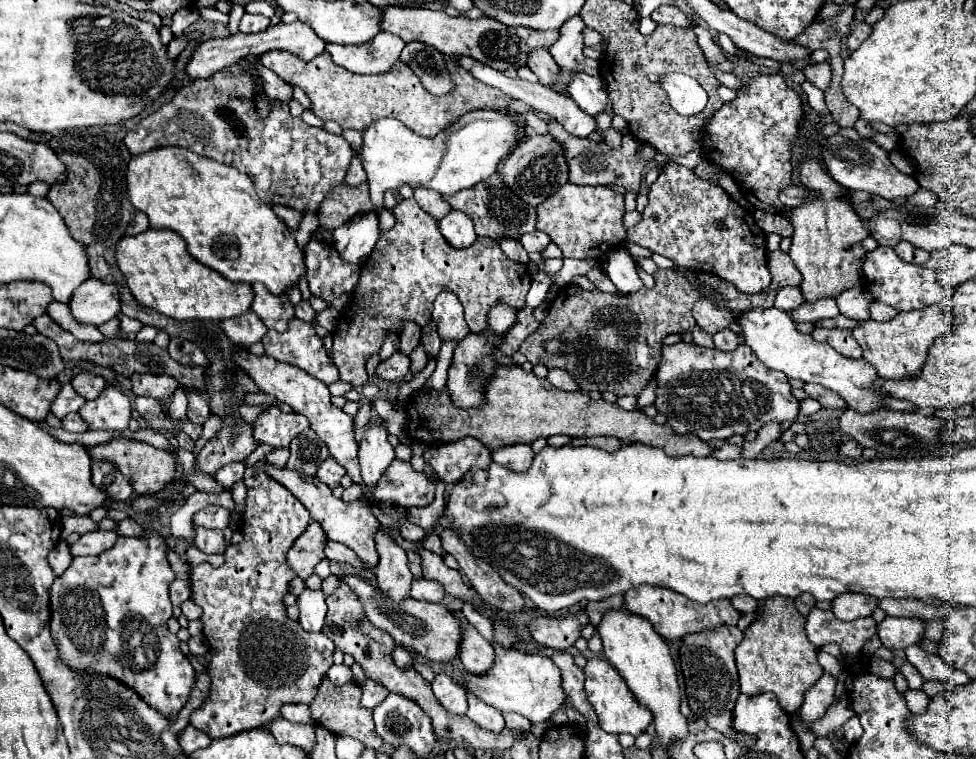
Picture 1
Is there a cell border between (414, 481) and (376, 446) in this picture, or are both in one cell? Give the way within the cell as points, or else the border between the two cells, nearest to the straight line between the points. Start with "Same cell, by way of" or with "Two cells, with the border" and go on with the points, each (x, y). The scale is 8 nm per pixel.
Two cells, with the border (371, 496), (375, 493), (375, 488), (381, 476), (387, 471), (391, 462), (396, 459)

